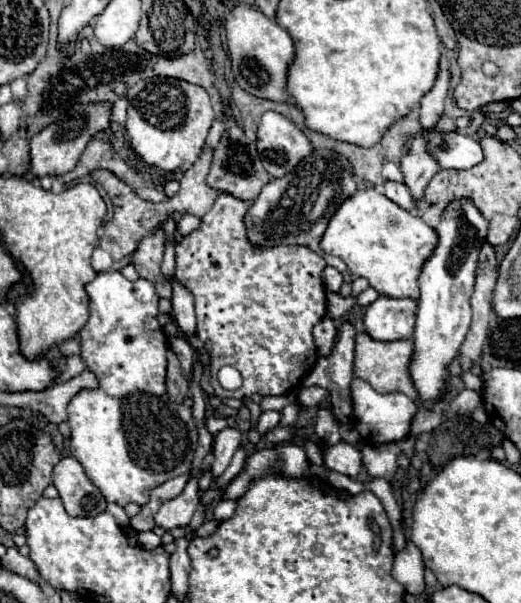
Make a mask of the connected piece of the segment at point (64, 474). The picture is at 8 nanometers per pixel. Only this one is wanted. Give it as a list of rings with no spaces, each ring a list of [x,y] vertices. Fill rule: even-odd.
[[[64,457],[52,473],[54,487],[72,517],[96,517],[106,511],[106,499],[88,479],[84,467],[74,457]],[[96,489],[96,495],[94,495]]]

